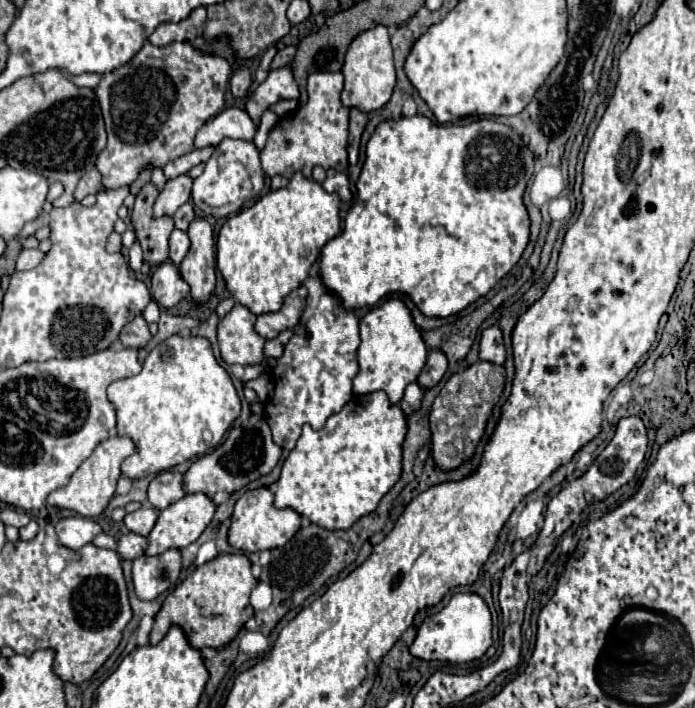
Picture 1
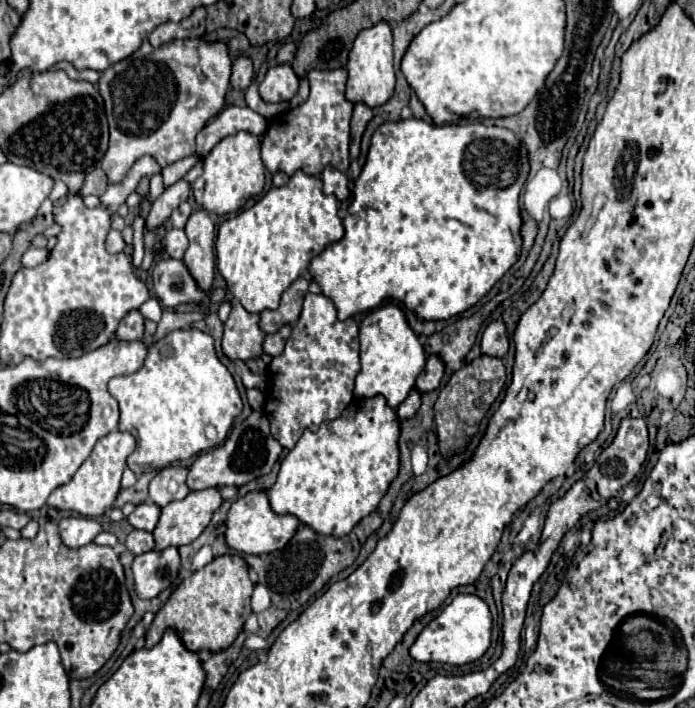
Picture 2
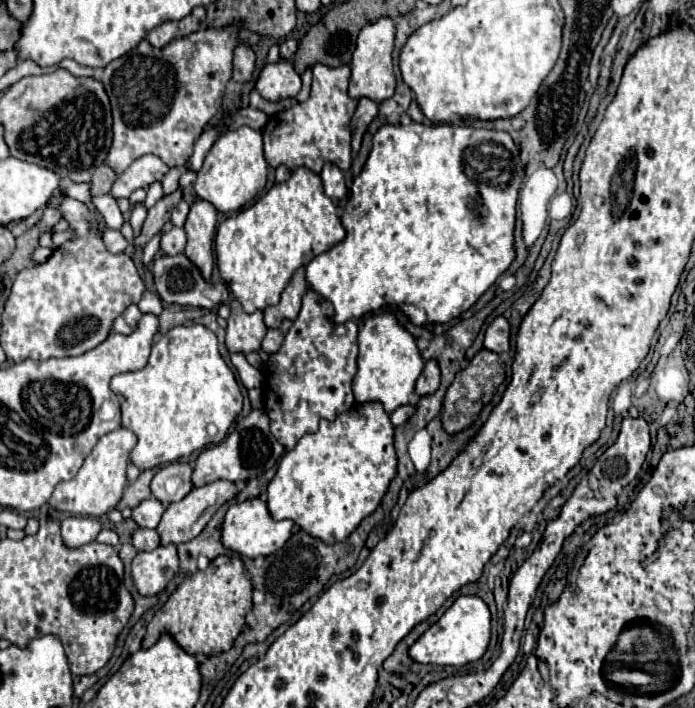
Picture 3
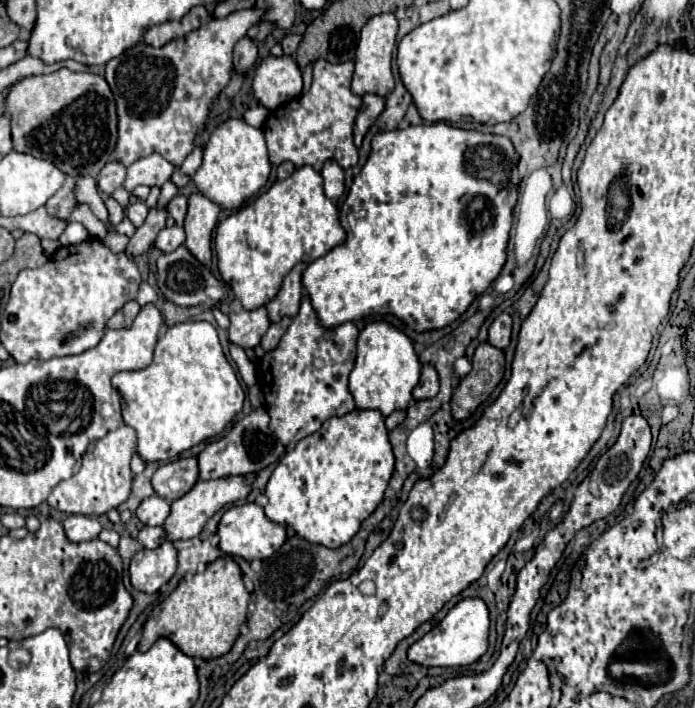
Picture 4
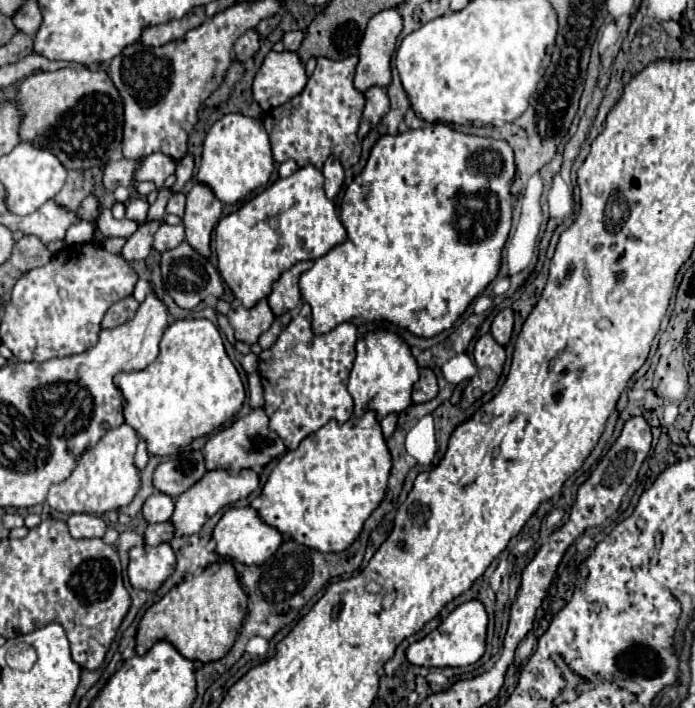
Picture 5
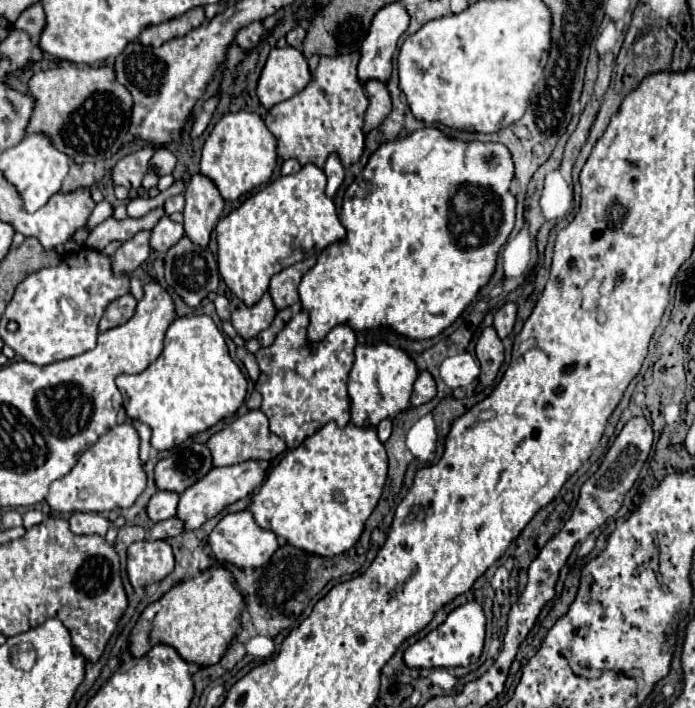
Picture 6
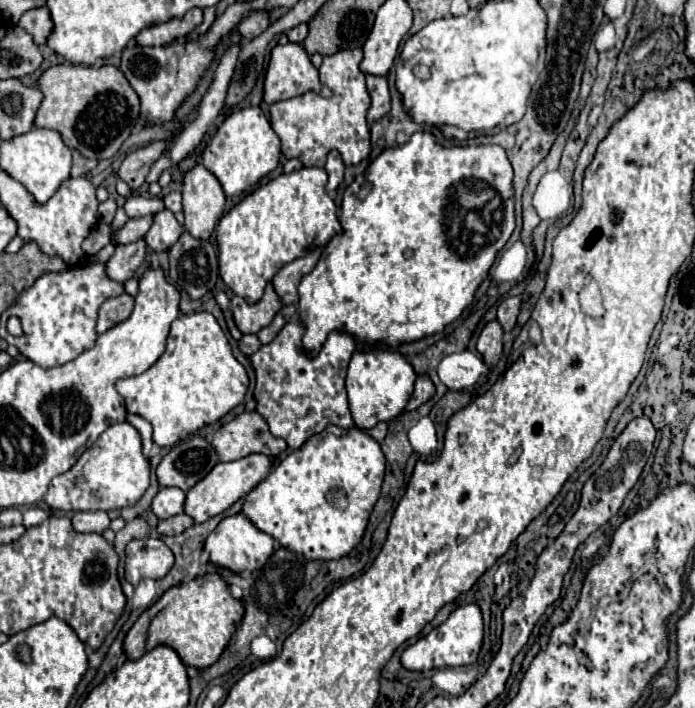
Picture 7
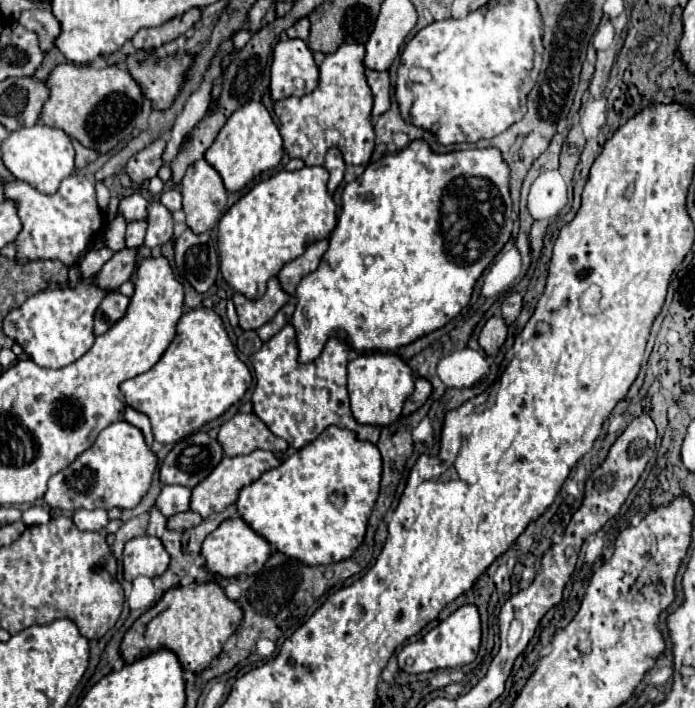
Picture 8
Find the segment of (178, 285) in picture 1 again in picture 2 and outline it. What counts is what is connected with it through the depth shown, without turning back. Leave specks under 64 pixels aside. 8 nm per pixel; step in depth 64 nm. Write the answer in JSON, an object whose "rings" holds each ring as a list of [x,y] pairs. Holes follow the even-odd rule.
{"rings":[[[172,258],[158,260],[152,268],[152,280],[154,280],[156,298],[166,308],[174,308],[190,300],[200,304],[202,298],[206,296],[204,292],[198,290],[194,278],[190,276],[182,260],[172,260]]]}

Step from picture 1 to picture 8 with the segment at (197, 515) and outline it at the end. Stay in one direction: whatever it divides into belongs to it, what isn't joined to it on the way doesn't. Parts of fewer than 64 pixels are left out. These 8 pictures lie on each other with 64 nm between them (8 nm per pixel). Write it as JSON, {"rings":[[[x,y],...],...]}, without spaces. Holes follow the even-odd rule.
{"rings":[[[254,450],[252,454],[246,456],[234,456],[234,458],[224,458],[214,470],[212,476],[206,476],[196,488],[192,488],[192,504],[190,510],[198,512],[202,518],[208,518],[214,512],[222,512],[224,508],[228,508],[230,504],[234,504],[238,500],[240,488],[252,484],[254,480],[260,478],[260,474],[268,472],[270,468],[276,468],[280,464],[280,460],[266,450]]]}

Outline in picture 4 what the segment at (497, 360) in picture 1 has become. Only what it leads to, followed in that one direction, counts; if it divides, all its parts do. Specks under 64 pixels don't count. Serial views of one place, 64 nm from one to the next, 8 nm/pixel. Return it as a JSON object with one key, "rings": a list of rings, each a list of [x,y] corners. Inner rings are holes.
{"rings":[[[502,312],[488,328],[488,344],[492,344],[498,350],[504,350],[510,344],[510,330],[512,330],[512,318],[506,312]]]}

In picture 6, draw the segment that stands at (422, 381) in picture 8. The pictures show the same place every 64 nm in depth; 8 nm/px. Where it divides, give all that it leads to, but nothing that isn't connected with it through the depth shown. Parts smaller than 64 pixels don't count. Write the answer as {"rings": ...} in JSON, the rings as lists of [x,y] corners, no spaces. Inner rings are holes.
{"rings":[[[420,372],[418,380],[414,382],[414,392],[412,392],[412,406],[420,406],[430,402],[436,396],[436,382],[430,372]]]}

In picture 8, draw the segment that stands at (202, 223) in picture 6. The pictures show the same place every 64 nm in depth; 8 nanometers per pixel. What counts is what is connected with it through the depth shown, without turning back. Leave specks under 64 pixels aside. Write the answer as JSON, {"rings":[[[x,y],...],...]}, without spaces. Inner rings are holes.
{"rings":[[[202,158],[186,170],[180,192],[188,228],[196,234],[210,232],[226,210],[226,188],[220,174]]]}

